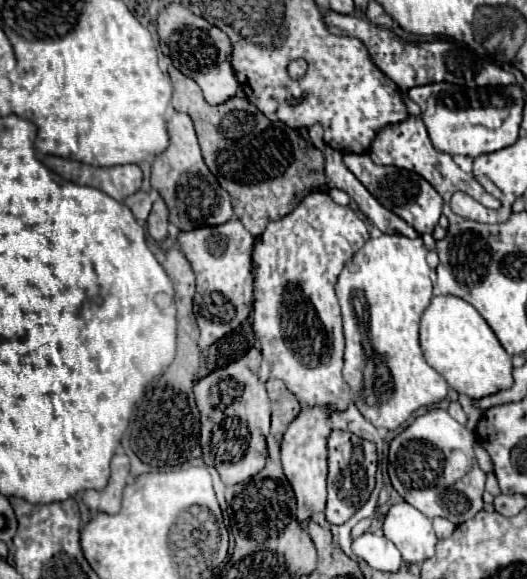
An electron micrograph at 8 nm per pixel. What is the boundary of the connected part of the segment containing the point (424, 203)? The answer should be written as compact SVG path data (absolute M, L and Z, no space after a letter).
M344 154L344 164L384 208L408 222L418 234L434 230L442 214L442 196L422 176L396 166L376 166L368 154Z

